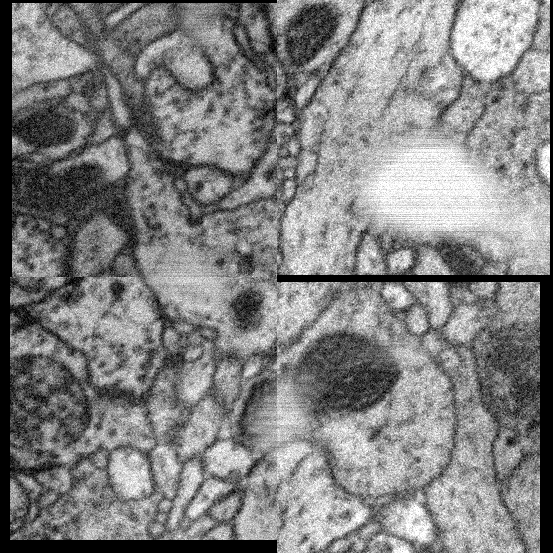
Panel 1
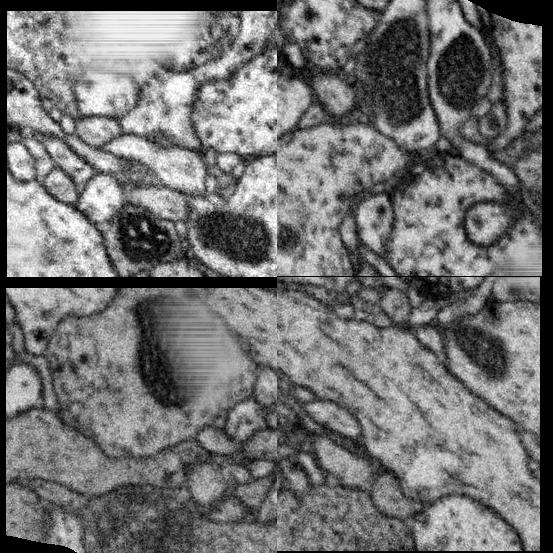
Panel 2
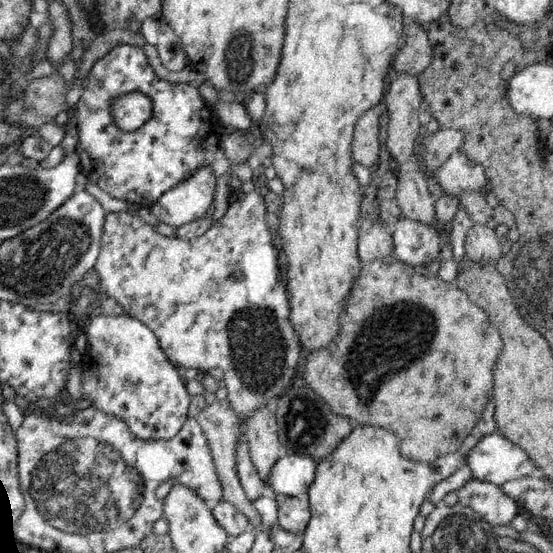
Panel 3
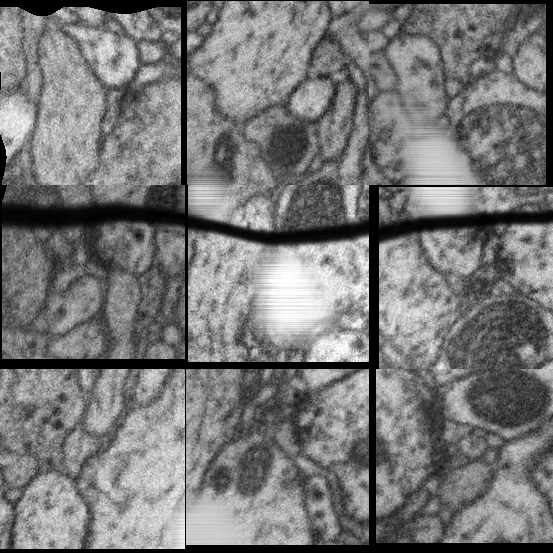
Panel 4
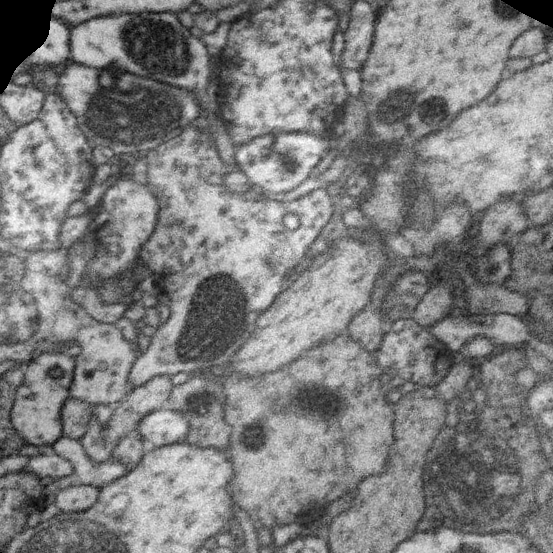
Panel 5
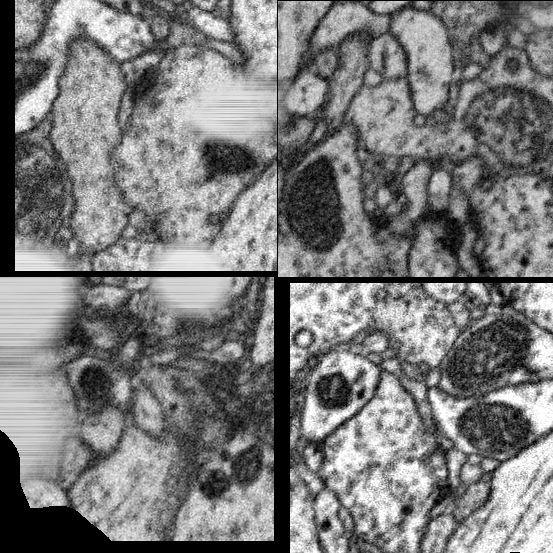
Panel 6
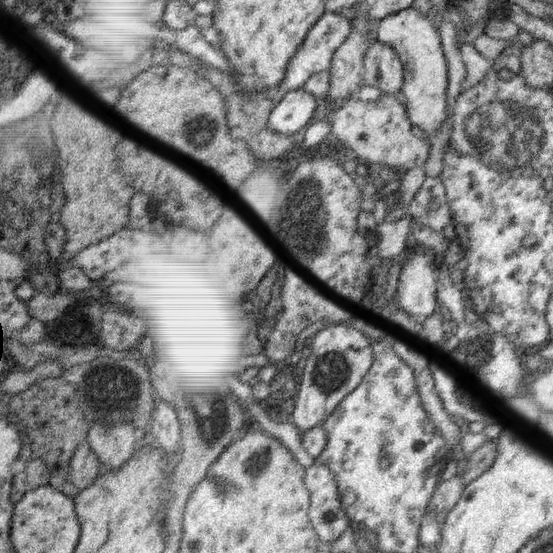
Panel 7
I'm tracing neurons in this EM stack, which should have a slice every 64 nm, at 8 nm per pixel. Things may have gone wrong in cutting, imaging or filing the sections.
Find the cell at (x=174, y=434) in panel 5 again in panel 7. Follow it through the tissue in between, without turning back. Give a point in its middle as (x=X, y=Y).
(x=298, y=108)

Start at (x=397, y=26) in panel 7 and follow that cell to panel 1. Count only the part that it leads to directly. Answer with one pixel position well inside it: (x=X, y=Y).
(x=129, y=474)

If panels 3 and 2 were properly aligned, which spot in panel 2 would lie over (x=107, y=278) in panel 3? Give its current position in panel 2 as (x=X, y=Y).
(x=345, y=126)

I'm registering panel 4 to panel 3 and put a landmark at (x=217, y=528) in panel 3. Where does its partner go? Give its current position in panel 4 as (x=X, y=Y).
(x=396, y=67)

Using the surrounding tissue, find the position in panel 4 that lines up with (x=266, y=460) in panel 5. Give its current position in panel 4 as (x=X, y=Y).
(x=201, y=129)

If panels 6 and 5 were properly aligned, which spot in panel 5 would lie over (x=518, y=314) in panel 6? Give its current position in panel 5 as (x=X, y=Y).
(x=91, y=140)

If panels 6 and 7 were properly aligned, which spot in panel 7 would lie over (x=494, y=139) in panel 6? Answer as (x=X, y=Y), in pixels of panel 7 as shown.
(x=486, y=148)

